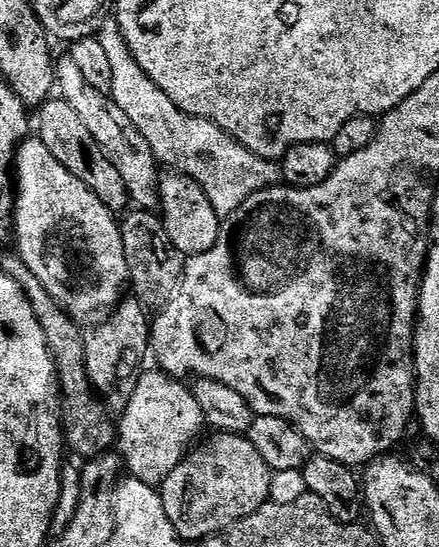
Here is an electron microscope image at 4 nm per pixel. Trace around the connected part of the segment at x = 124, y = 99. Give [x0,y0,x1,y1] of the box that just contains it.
[99,17,279,215]

